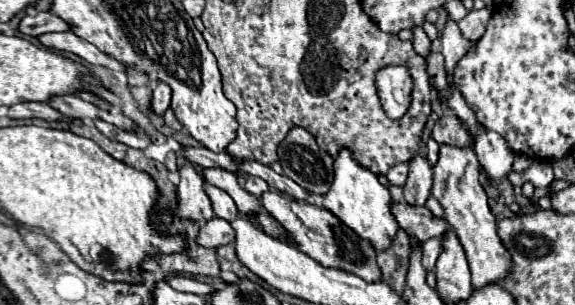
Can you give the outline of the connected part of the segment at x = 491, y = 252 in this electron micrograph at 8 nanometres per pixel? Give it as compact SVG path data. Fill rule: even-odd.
M440 145L440 159L432 167L432 171L432 197L436 197L444 207L446 221L454 227L454 233L458 235L466 251L468 265L472 271L472 285L476 289L484 289L484 285L502 283L504 277L508 277L508 269L512 269L512 257L508 257L508 249L504 249L504 243L498 237L498 227L488 205L488 195L478 181L480 163L474 149Z

